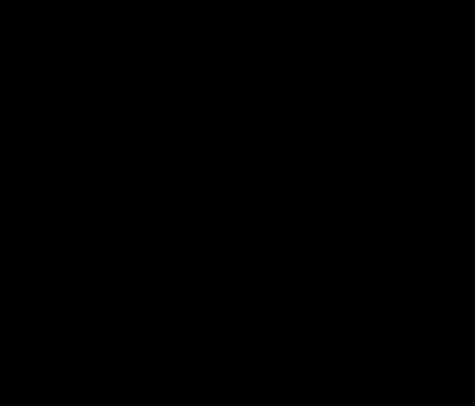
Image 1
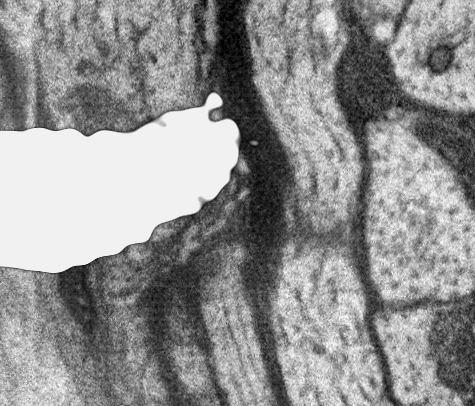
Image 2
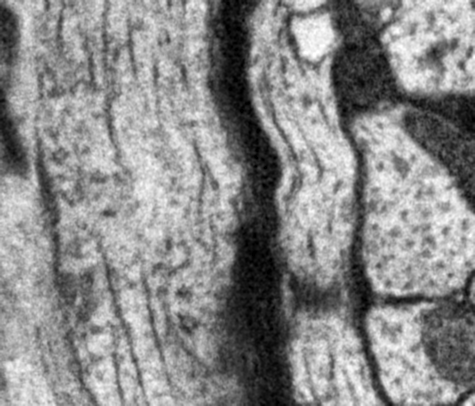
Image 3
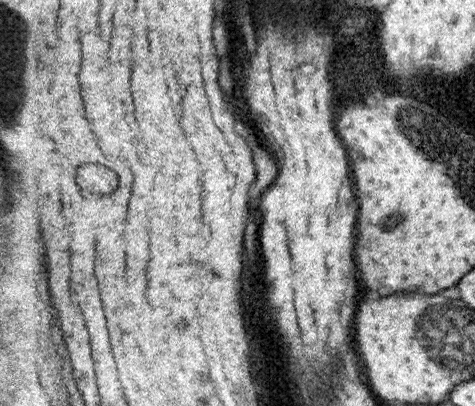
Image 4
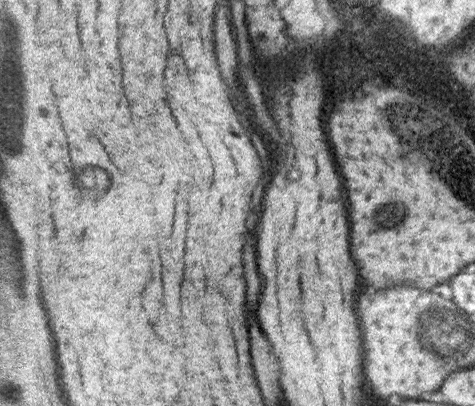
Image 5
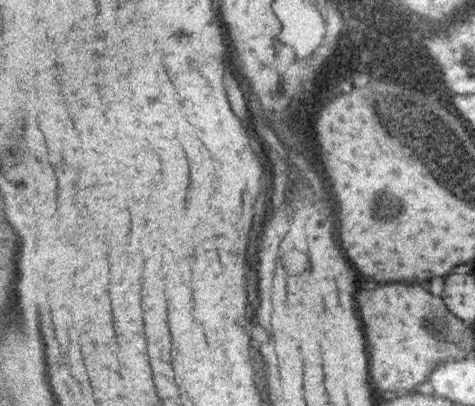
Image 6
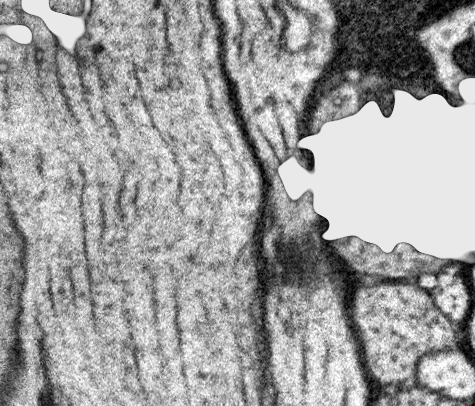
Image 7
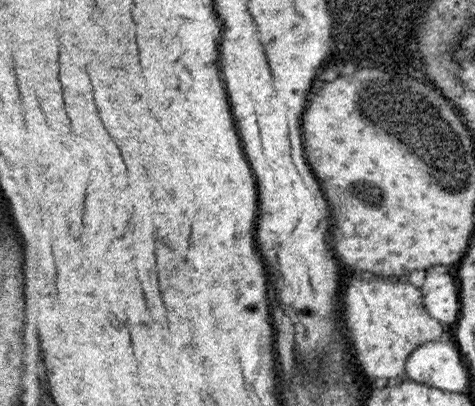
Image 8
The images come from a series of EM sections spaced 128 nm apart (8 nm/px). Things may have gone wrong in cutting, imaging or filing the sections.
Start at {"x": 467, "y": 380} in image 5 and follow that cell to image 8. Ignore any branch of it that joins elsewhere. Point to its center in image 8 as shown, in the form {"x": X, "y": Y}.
{"x": 438, "y": 364}

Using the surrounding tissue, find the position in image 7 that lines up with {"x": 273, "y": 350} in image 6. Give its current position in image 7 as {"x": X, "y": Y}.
{"x": 273, "y": 350}

